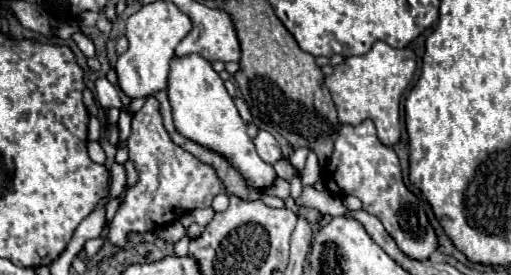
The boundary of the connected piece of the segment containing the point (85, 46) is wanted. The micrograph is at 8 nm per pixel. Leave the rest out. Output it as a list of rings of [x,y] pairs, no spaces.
[[[75,34],[73,40],[79,44],[81,52],[83,52],[87,58],[93,58],[93,56],[95,56],[95,44],[93,44],[89,38],[85,38],[83,34]]]

